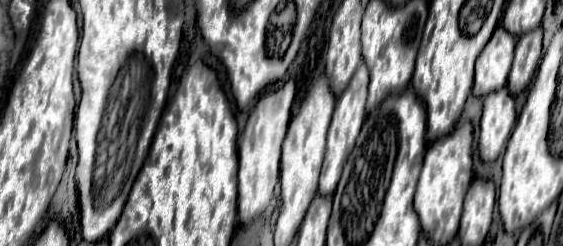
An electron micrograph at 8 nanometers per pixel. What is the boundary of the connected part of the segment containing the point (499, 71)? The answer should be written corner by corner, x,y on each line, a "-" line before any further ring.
498,26
484,46
476,60
476,74
474,74
474,96
484,96
492,90
500,90
506,84
508,70
512,66
516,38
508,34
502,26

